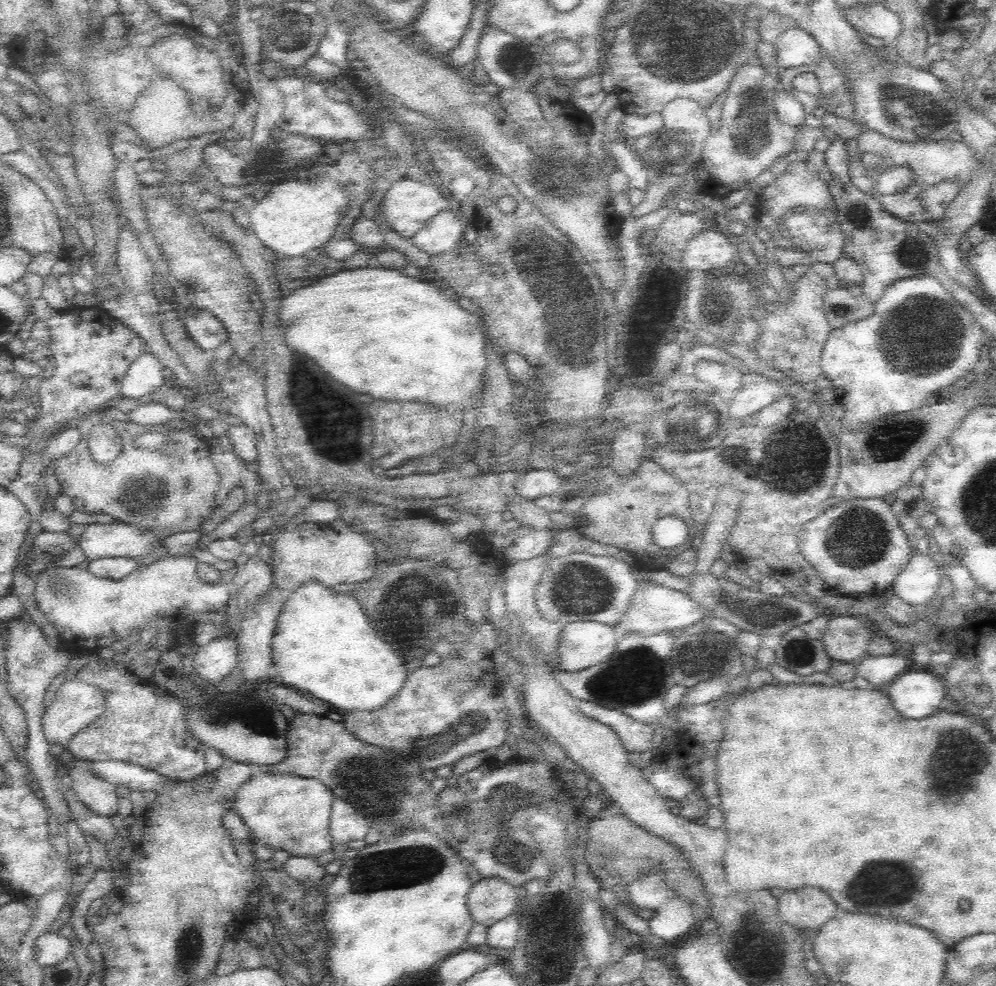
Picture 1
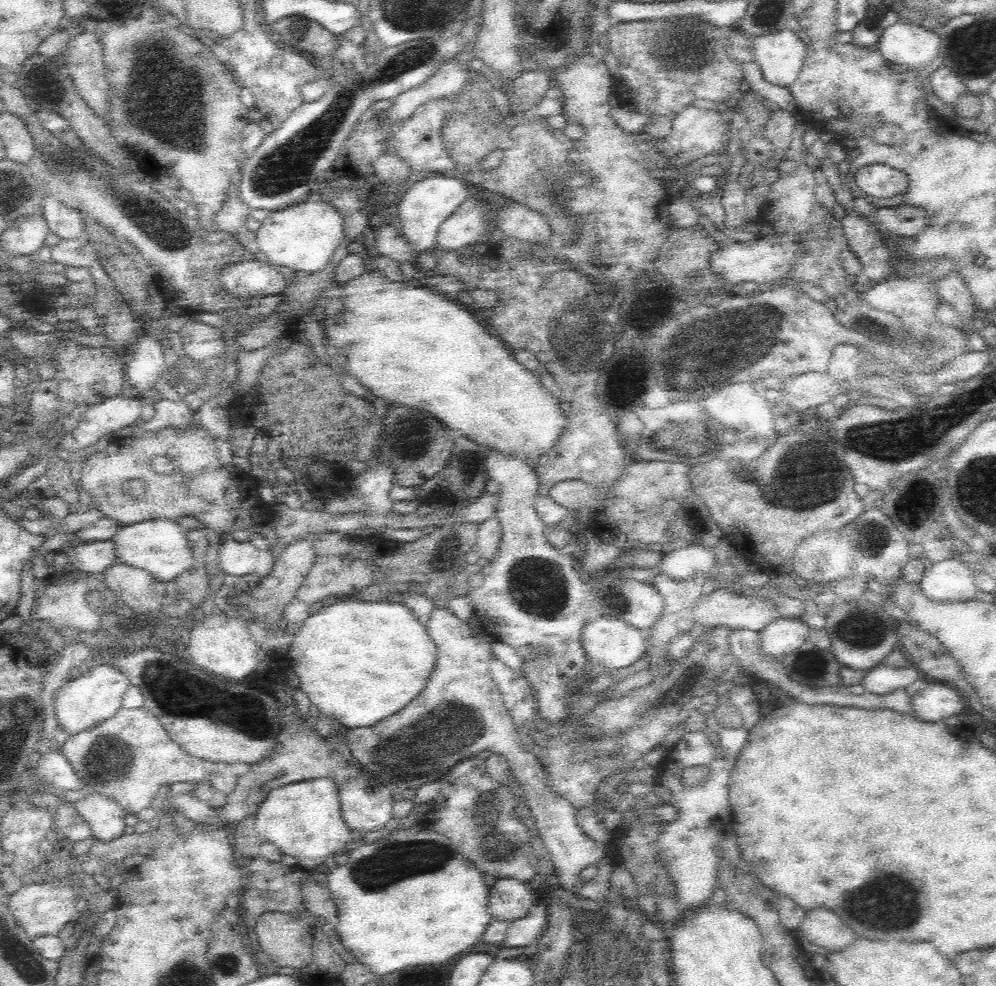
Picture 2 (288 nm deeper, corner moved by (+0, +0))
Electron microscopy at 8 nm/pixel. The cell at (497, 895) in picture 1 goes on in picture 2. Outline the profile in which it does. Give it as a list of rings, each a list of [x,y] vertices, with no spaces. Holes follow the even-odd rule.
[[[500,878],[488,894],[490,916],[504,922],[514,922],[528,916],[528,910],[534,906],[536,894],[528,890],[526,882],[512,878]]]

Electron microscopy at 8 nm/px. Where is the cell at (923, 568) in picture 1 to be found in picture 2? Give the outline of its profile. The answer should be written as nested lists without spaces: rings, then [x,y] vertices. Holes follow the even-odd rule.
[[[950,558],[928,564],[920,586],[928,600],[934,602],[970,602],[978,600],[978,586],[974,584],[976,564],[970,558]]]

